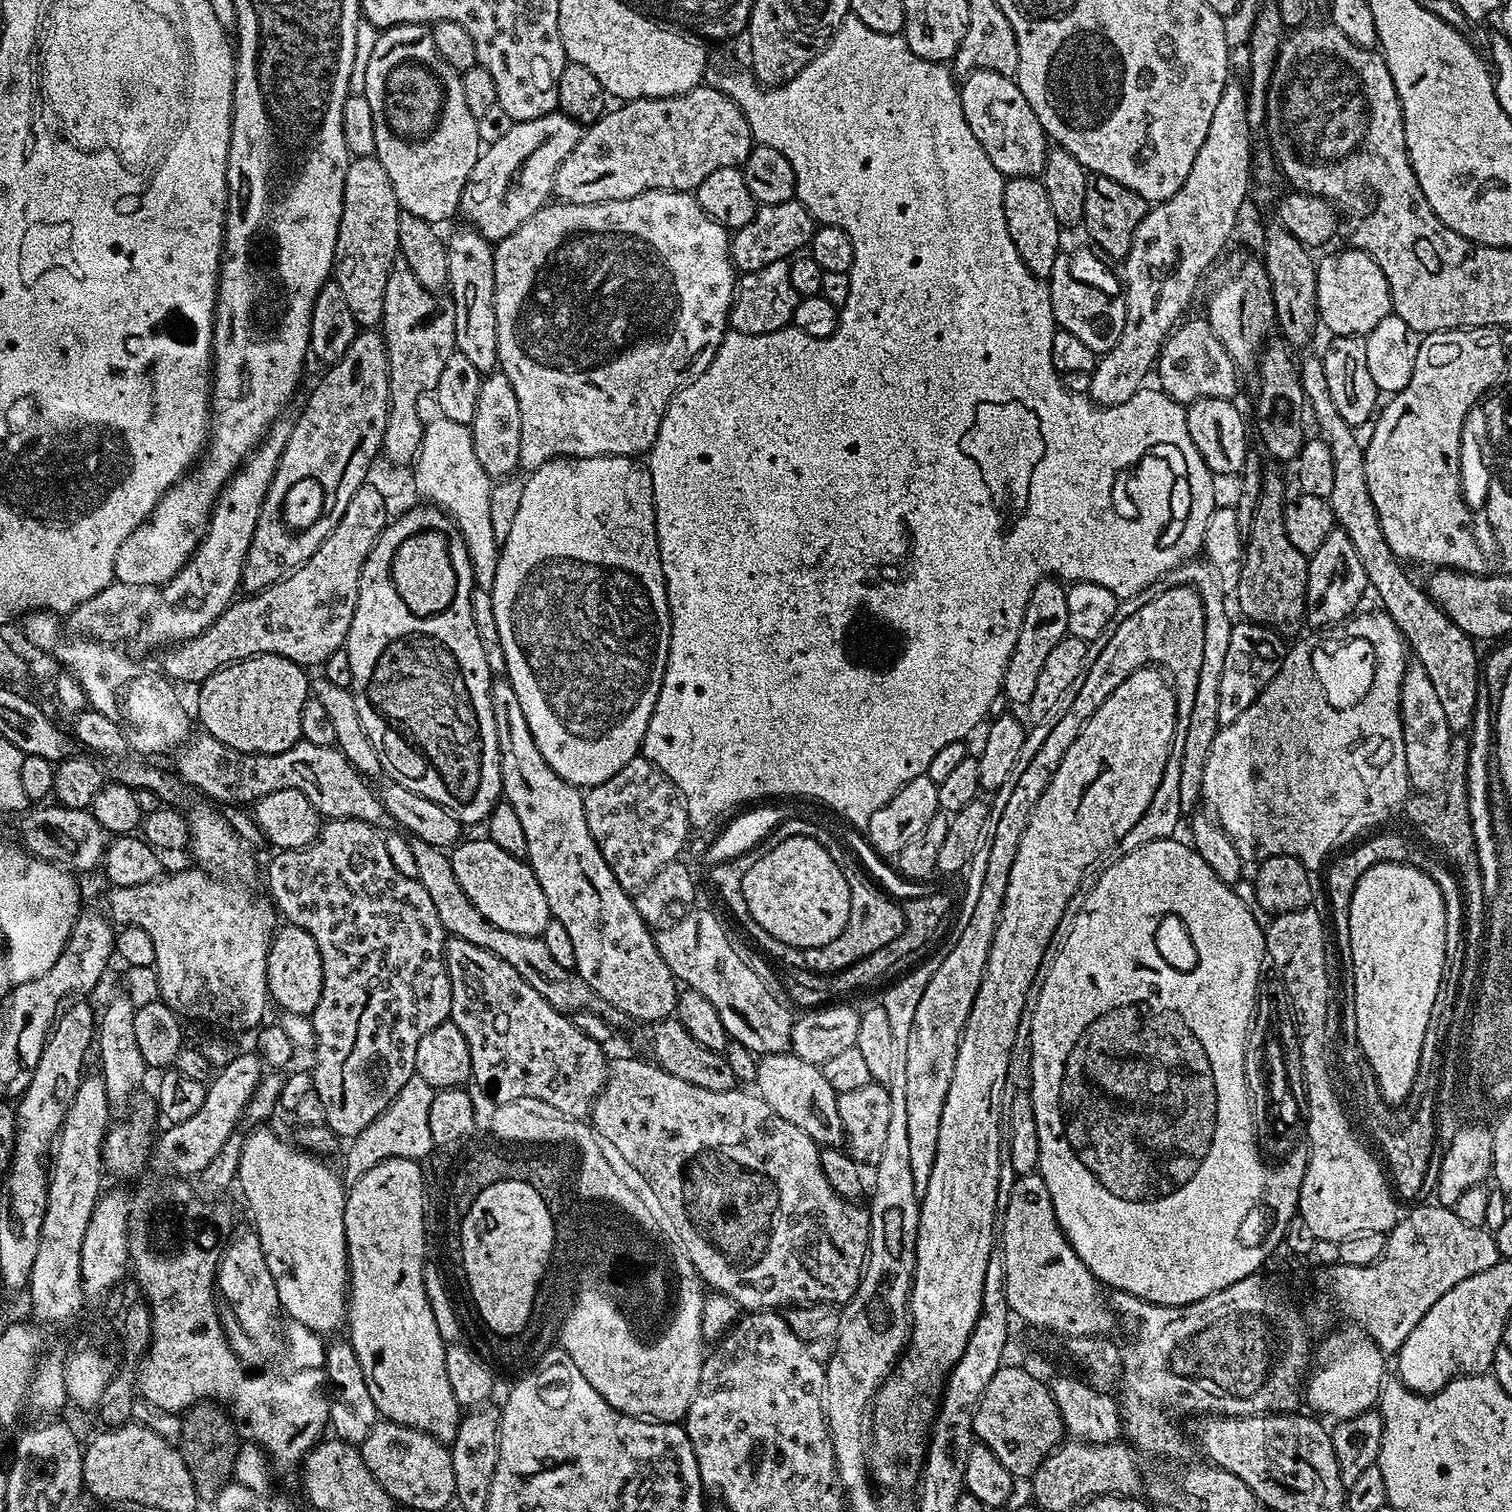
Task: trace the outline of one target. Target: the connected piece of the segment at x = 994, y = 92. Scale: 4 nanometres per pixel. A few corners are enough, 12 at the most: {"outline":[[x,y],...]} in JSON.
{"outline":[[967,73],[962,114],[1005,178],[1039,177],[1050,141],[1015,79]]}

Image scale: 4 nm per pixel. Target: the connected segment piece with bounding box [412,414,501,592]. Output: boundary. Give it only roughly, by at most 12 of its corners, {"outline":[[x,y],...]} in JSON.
{"outline":[[439,414],[412,468],[421,501],[456,523],[473,583],[490,592],[501,549],[494,481],[471,427]]}

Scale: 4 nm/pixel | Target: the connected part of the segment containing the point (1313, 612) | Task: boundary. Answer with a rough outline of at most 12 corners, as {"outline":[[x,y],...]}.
{"outline":[[1345,531],[1308,562],[1307,627],[1341,623],[1369,591]]}

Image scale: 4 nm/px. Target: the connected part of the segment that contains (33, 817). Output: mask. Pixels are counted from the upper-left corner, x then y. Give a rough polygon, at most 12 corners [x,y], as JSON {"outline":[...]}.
{"outline":[[44,804],[17,819],[25,851],[78,874],[108,836],[89,809]]}

